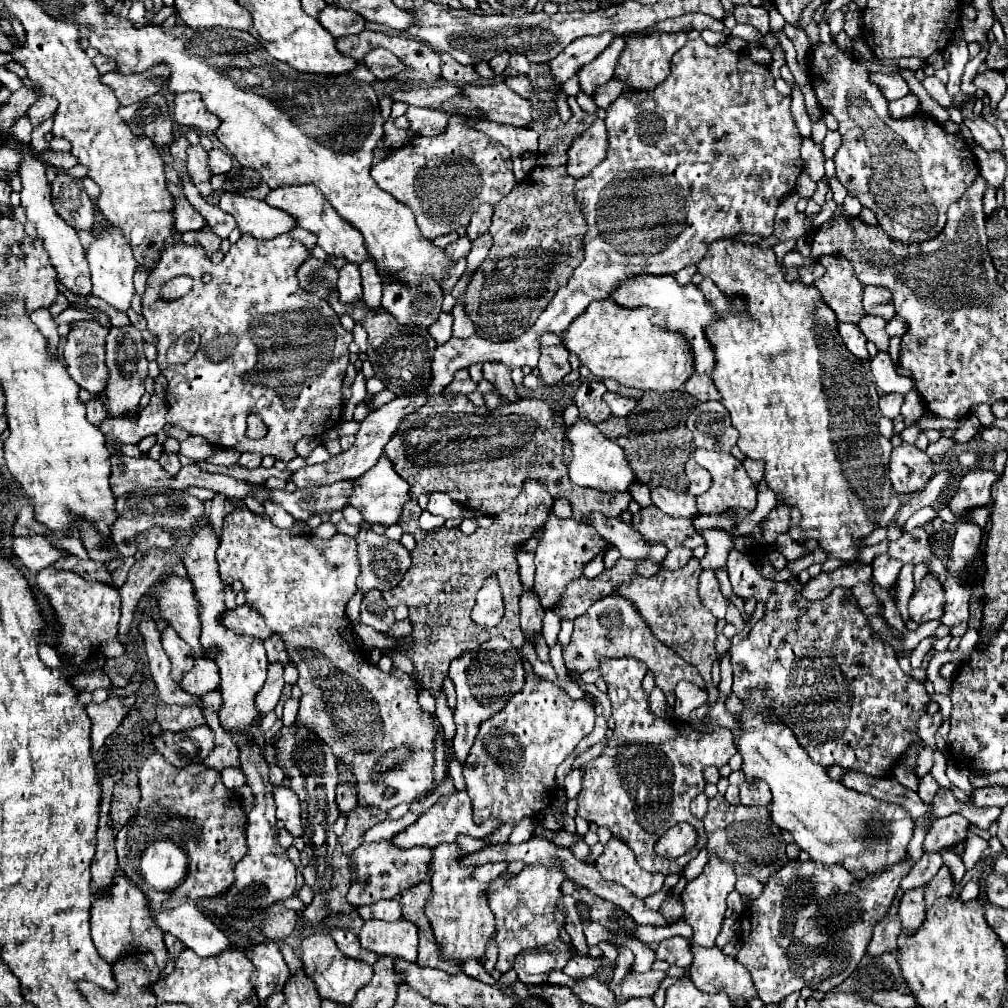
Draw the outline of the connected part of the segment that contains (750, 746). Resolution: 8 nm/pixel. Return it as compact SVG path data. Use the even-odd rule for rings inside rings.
M753 691L751 701L739 717L745 731L739 739L739 753L743 755L741 769L747 779L757 777L771 787L771 821L787 829L811 859L823 865L841 863L857 879L891 869L899 861L905 863L907 843L913 835L911 815L901 805L879 801L845 787L841 781L829 779L825 767L809 759L791 729L779 721L763 721L759 713L765 709L765 703L759 691Z

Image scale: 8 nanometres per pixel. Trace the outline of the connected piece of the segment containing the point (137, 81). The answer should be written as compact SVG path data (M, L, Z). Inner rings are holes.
M109 71L101 77L105 85L109 85L121 105L133 105L155 95L163 83L147 83L143 75L121 75L117 71Z

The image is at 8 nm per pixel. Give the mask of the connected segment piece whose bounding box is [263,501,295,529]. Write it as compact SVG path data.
M265 501L263 507L265 507L265 515L271 519L273 525L277 525L281 529L289 529L295 523L295 519L281 505L275 505L271 501Z

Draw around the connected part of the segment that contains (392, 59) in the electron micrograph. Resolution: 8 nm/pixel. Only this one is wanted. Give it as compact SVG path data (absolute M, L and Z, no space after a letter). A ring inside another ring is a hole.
M373 49L363 59L363 65L367 65L377 79L389 79L403 71L403 63L387 49Z

